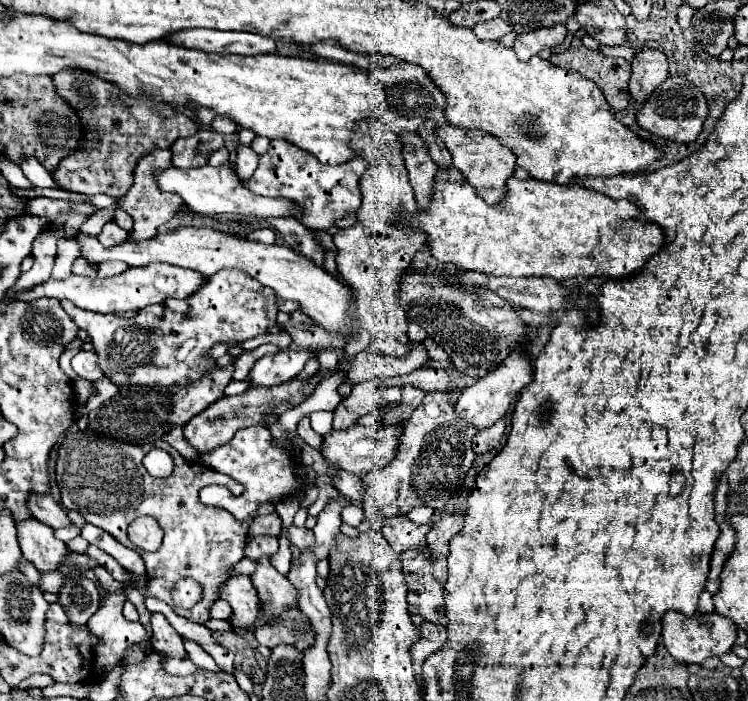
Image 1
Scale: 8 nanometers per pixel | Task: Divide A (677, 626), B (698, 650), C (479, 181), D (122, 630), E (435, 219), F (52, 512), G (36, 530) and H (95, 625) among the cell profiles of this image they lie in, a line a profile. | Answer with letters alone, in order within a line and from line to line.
A B
C
D H
E
F
G

